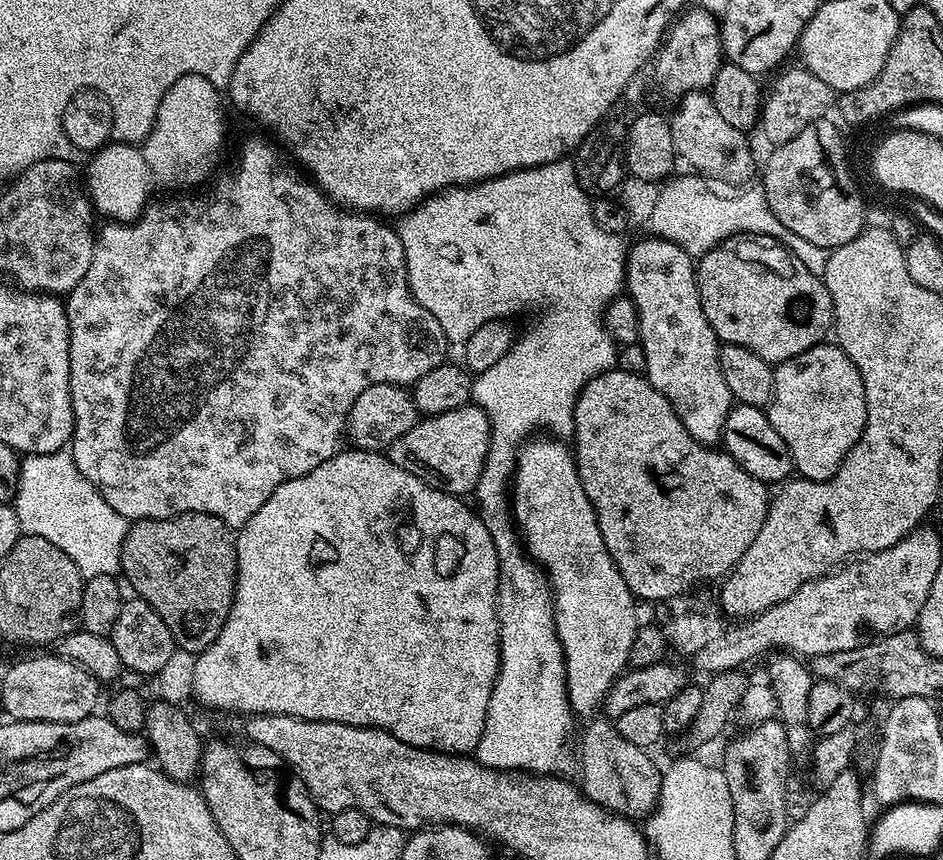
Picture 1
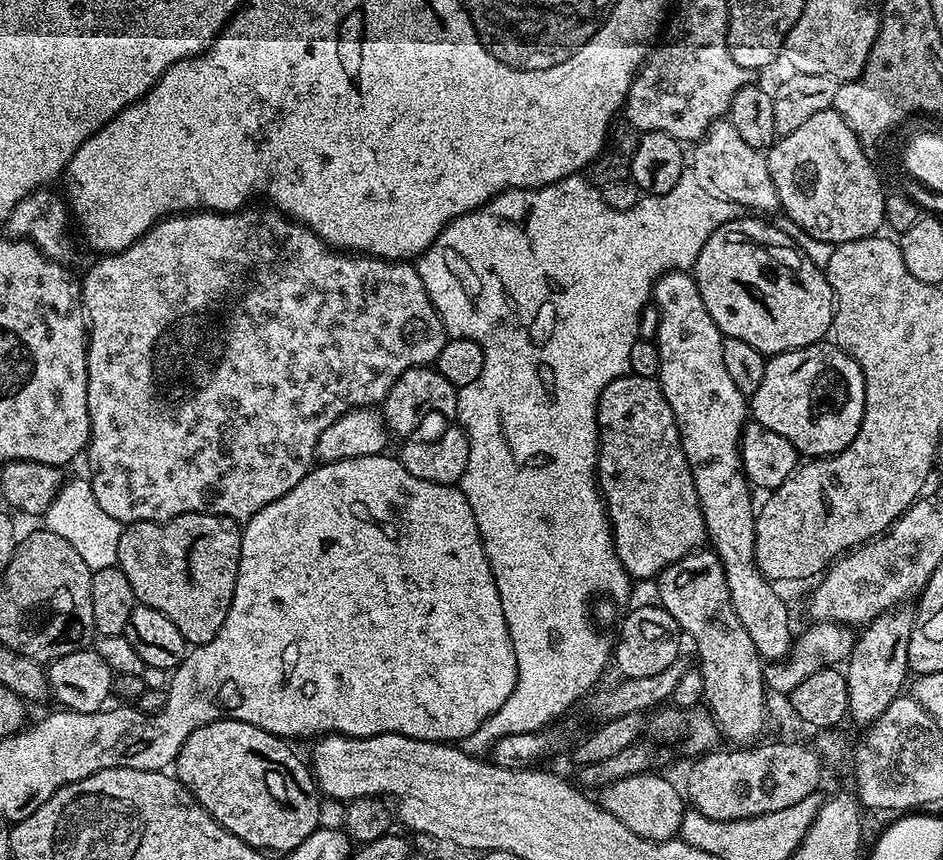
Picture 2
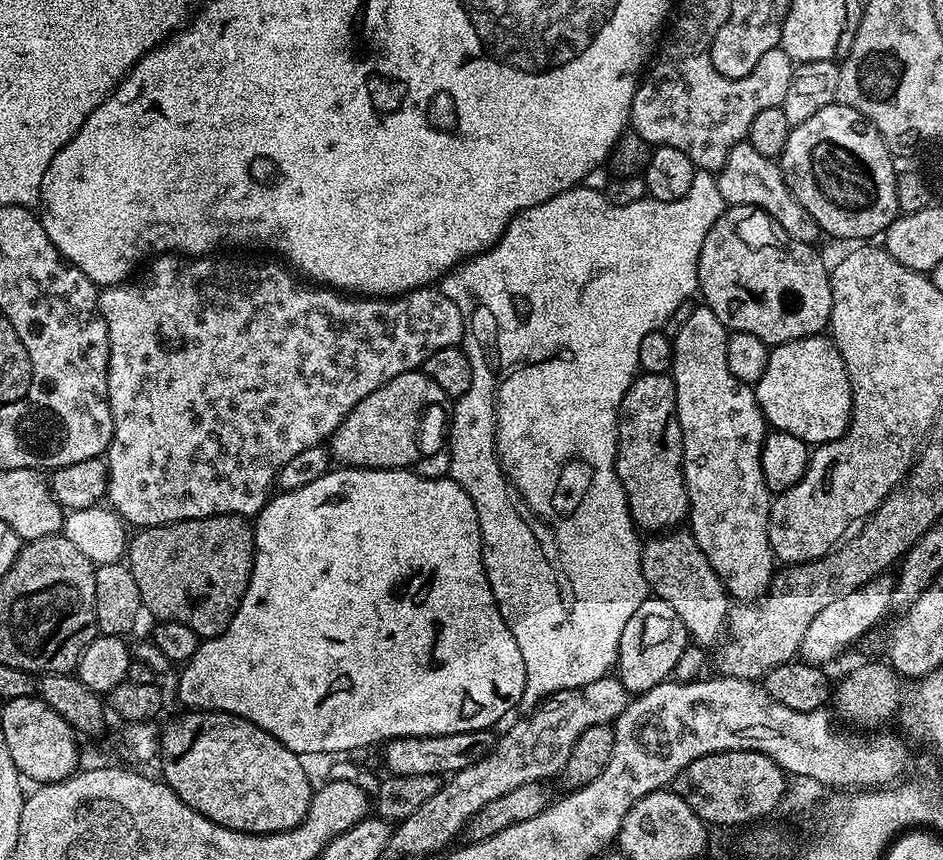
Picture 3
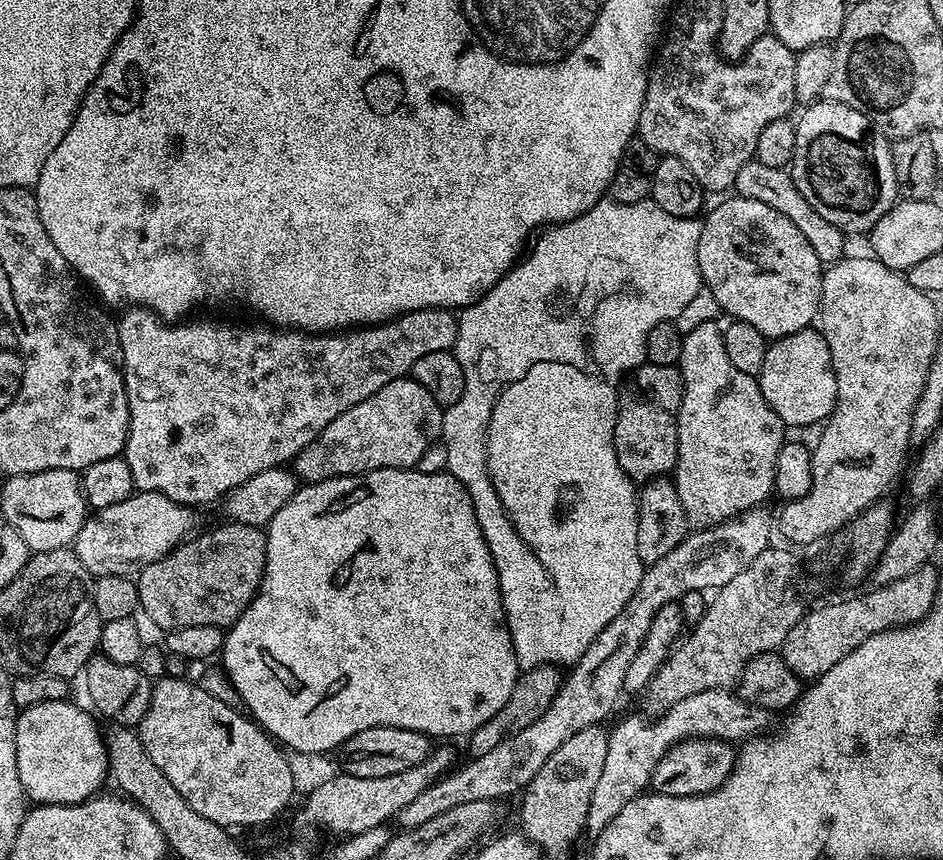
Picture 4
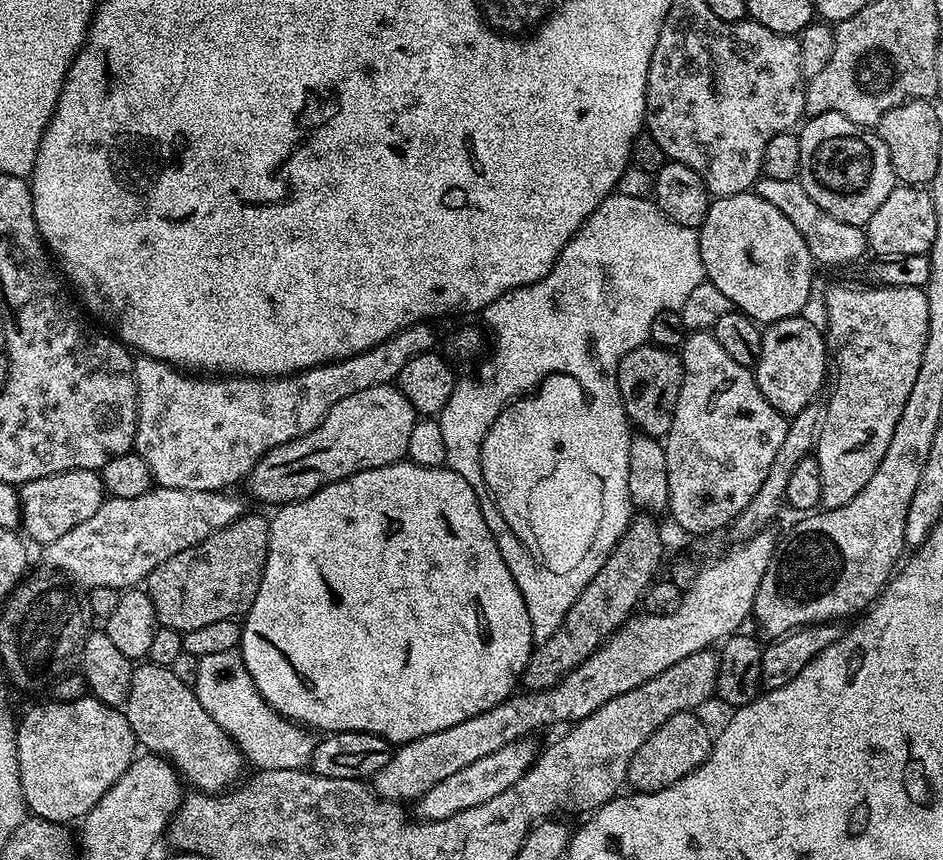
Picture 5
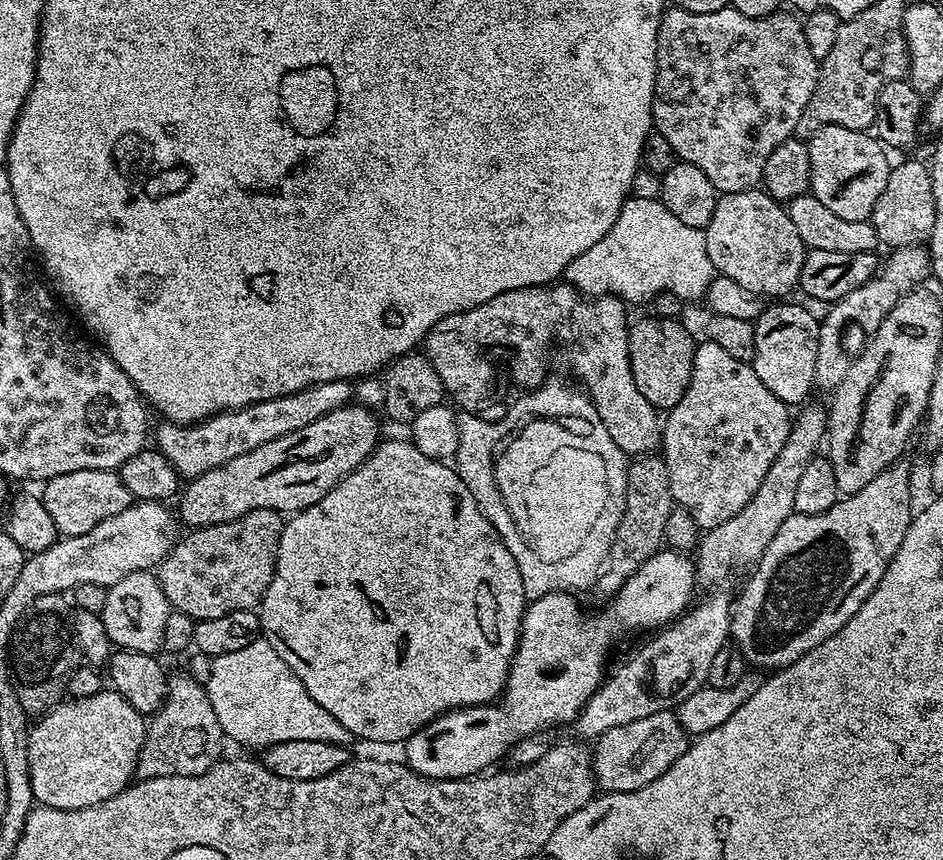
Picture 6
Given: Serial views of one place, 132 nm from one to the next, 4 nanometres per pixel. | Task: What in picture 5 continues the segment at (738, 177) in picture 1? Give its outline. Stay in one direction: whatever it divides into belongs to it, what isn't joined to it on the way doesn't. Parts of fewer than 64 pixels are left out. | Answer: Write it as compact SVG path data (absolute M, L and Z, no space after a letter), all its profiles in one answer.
M761 175L754 185L754 191L757 196L766 198L770 206L778 206L778 210L782 210L786 218L790 218L794 230L802 234L802 242L806 242L806 250L810 250L817 265L829 264L832 268L840 268L843 264L852 264L855 260L862 259L864 255L869 255L867 231L861 225L838 222L834 214L826 214L826 210L822 210L822 206L818 206L818 202L814 202L810 194L806 194L799 179L787 180Z

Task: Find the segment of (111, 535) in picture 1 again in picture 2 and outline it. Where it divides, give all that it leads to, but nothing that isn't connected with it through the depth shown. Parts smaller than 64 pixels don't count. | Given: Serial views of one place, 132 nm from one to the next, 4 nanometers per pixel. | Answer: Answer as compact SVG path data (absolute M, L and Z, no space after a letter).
M69 479L54 498L54 502L44 511L43 527L49 532L58 534L58 538L66 538L78 554L89 562L115 562L118 558L118 538L122 531L120 521L110 518L102 506L98 506L98 498L94 498L94 490L87 479Z

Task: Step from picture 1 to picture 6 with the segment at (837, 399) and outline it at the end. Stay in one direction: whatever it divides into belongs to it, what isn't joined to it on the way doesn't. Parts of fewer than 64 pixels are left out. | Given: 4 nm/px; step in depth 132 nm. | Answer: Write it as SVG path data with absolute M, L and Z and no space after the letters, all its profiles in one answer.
M772 302L765 307L764 311L754 321L756 333L754 334L754 358L752 368L762 378L766 390L774 394L774 398L781 400L783 404L789 406L803 405L804 399L808 396L808 391L816 384L815 364L819 358L819 319L812 317L812 312L808 308L803 308L800 304L784 304L788 302Z

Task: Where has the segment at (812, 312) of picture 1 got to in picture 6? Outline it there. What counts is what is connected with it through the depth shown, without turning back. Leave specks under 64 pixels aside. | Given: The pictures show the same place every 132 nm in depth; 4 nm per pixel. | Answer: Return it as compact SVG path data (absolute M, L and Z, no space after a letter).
M753 190L723 193L714 206L714 218L710 218L707 228L704 229L704 237L706 254L710 254L710 262L716 267L717 273L733 279L743 289L752 291L756 296L784 298L792 287L795 289L799 285L806 253L804 243L802 238L798 238L798 230L794 230L794 222L790 222L787 207L767 192Z

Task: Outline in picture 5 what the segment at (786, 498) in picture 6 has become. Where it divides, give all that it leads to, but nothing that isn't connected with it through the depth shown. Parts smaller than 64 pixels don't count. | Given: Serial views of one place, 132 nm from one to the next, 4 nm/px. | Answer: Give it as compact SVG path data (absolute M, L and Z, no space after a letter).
M765 530L745 537L736 542L740 544L734 545L725 556L718 557L713 564L708 564L705 568L701 567L692 588L681 595L678 610L663 614L633 615L628 623L616 629L594 654L590 654L586 662L582 662L572 672L567 672L564 679L554 687L548 688L545 692L521 691L521 696L513 694L498 706L482 714L474 714L474 718L466 718L466 722L458 722L458 726L450 726L450 730L438 730L434 734L426 734L422 738L399 745L393 751L390 762L386 762L386 766L382 766L382 770L378 770L375 776L371 777L370 784L376 795L382 800L393 802L415 802L422 794L426 794L426 790L430 790L430 786L462 770L462 766L470 766L470 762L478 762L478 758L486 758L486 754L494 754L494 750L502 750L502 746L510 742L531 737L531 732L546 727L551 720L584 720L590 714L594 714L594 710L606 706L610 698L618 698L618 694L626 694L626 690L634 690L650 682L650 678L660 676L662 670L670 670L674 662L682 662L682 658L690 658L690 654L711 649L727 640L729 636L737 635L743 629L740 627L743 626L744 619L752 616L758 586L762 586L762 578L778 551L777 541L774 542L770 533L771 531Z

